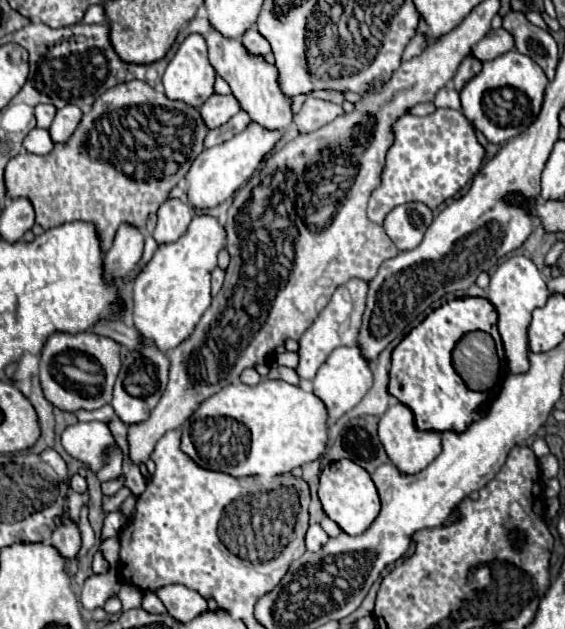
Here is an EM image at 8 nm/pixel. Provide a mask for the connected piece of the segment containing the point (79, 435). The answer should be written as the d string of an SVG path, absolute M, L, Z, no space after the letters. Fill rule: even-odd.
M77 422L65 428L61 444L73 458L97 474L103 468L107 460L107 448L115 444L115 438L107 422Z

